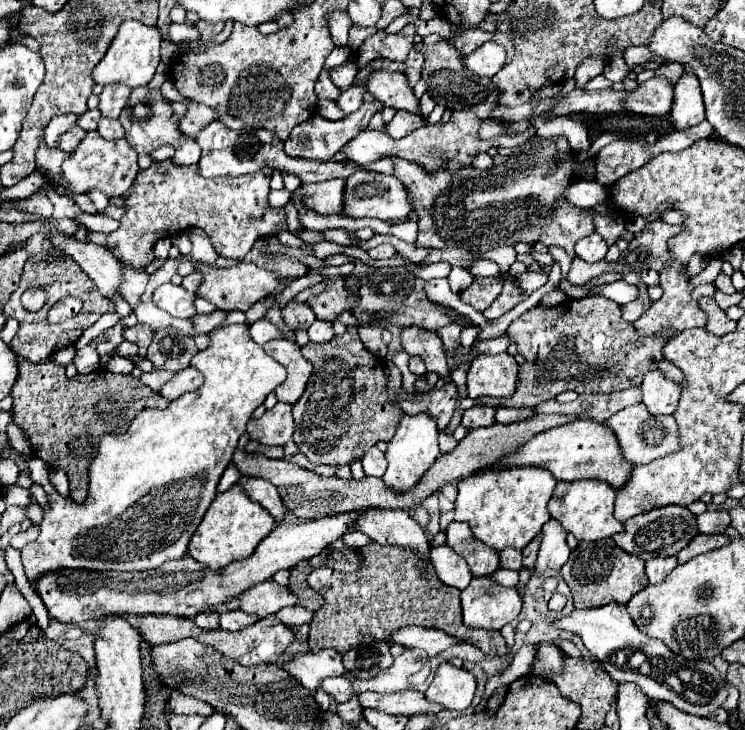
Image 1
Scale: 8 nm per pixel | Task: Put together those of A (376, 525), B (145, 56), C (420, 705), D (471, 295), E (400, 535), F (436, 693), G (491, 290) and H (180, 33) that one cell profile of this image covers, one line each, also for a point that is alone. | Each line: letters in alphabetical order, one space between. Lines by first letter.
A E
B
C
D G
F
H

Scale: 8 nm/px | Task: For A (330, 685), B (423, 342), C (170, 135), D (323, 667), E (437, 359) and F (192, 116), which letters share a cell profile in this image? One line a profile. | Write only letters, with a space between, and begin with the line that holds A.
A
B E
C
D
F

